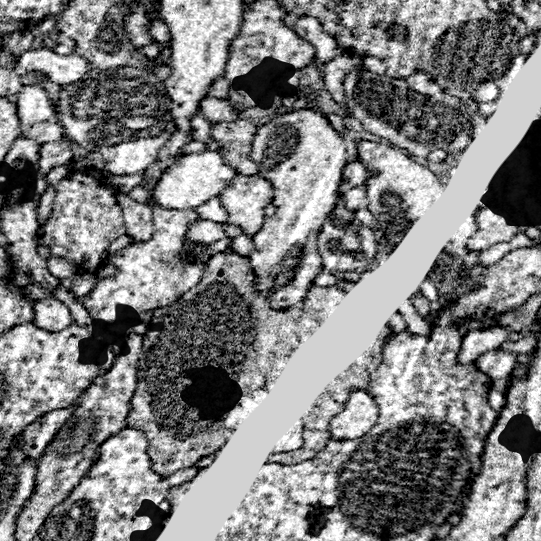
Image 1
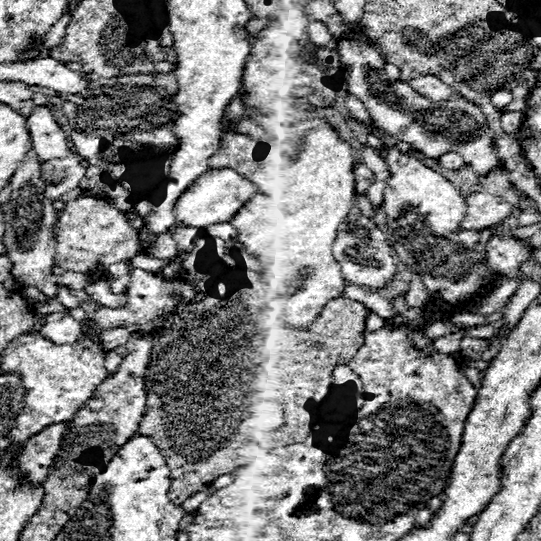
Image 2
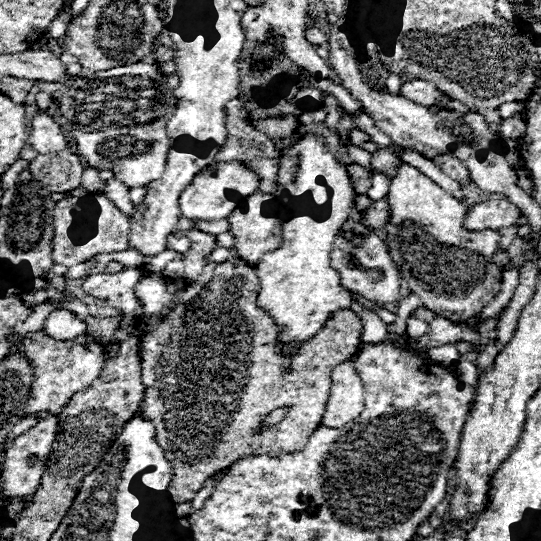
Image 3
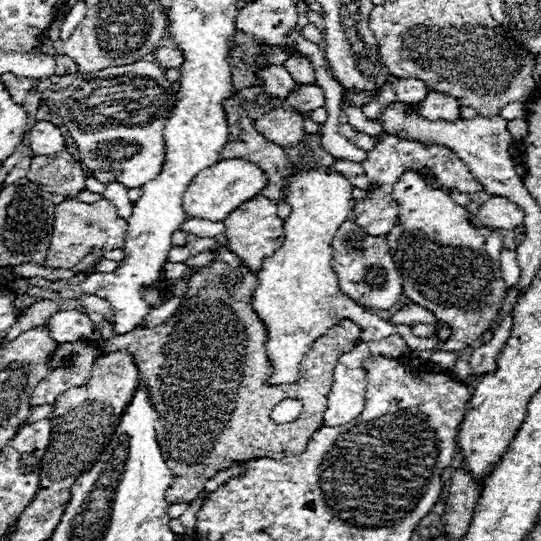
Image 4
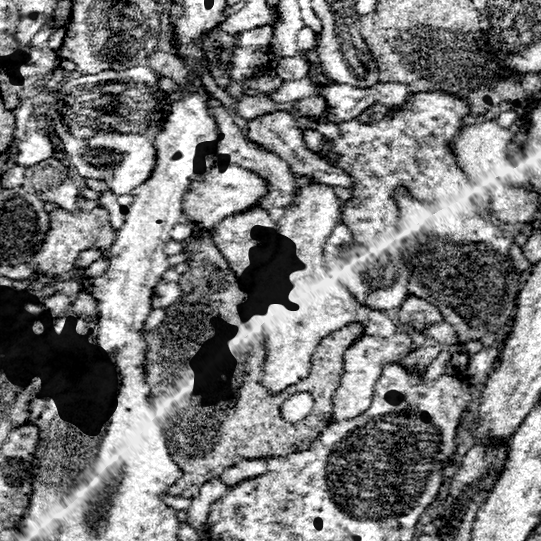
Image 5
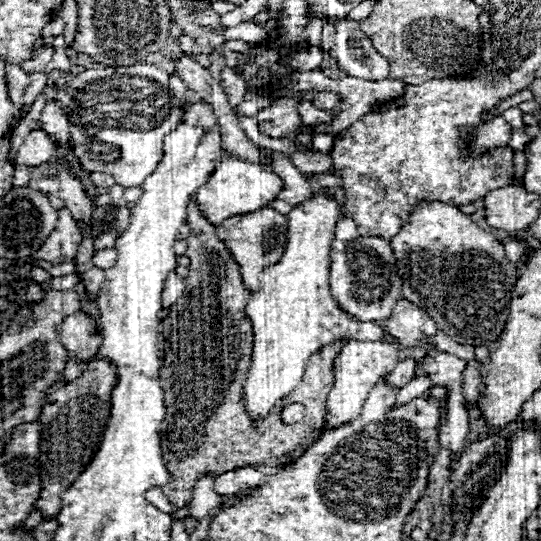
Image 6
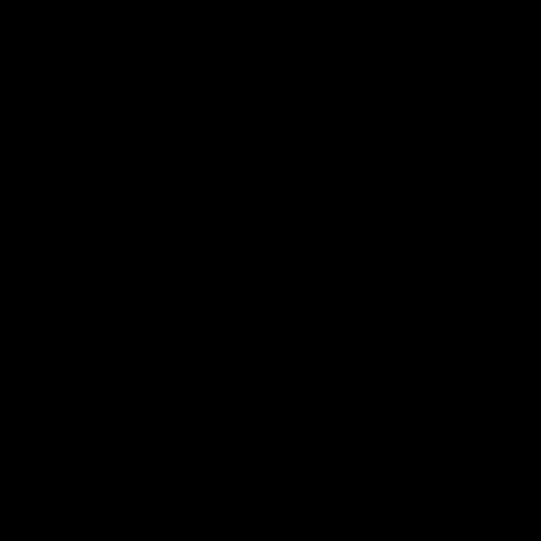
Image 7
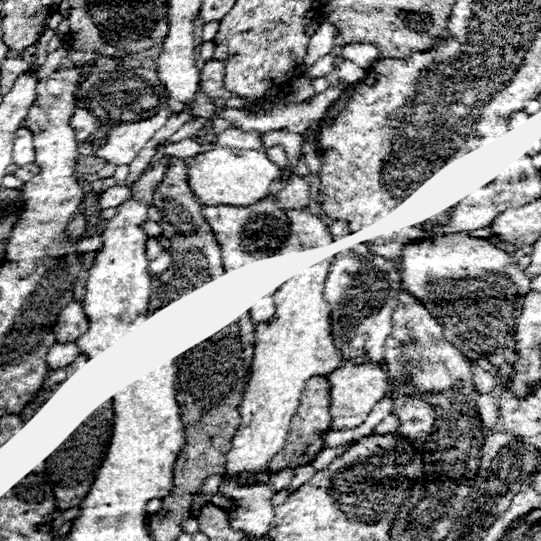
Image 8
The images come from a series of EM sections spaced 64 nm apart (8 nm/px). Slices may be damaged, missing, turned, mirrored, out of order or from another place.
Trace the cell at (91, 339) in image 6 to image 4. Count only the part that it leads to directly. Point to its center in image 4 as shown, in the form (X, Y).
(65, 326)

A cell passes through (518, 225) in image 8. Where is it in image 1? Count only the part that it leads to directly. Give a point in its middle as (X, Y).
(495, 227)

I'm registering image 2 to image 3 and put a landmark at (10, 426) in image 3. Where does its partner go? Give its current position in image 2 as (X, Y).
(9, 432)

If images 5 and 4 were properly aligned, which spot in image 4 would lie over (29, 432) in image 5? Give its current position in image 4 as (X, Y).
(36, 427)

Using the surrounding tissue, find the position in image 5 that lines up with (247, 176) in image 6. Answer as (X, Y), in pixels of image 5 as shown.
(240, 181)

